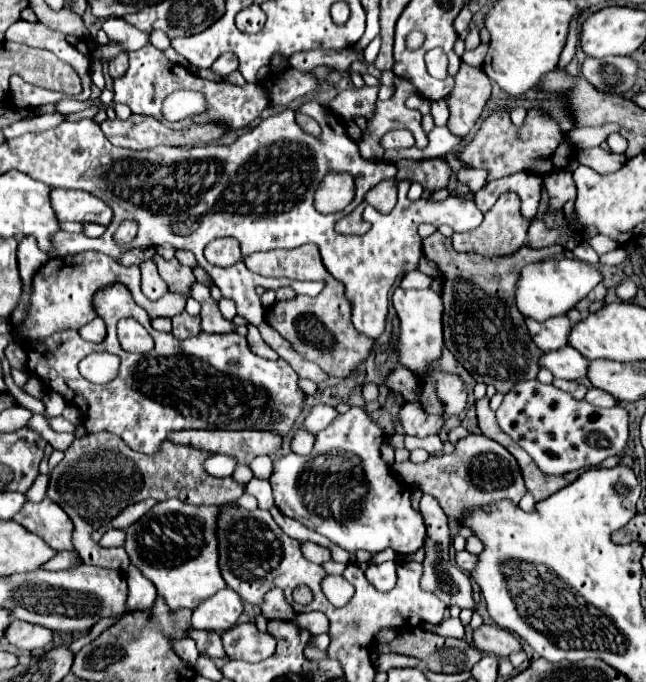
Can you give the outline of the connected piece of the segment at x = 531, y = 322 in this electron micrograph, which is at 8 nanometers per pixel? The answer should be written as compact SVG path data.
M566 316L548 318L548 322L536 322L534 318L526 318L526 326L532 342L536 342L542 352L548 352L566 346L566 336L572 328L572 322Z

